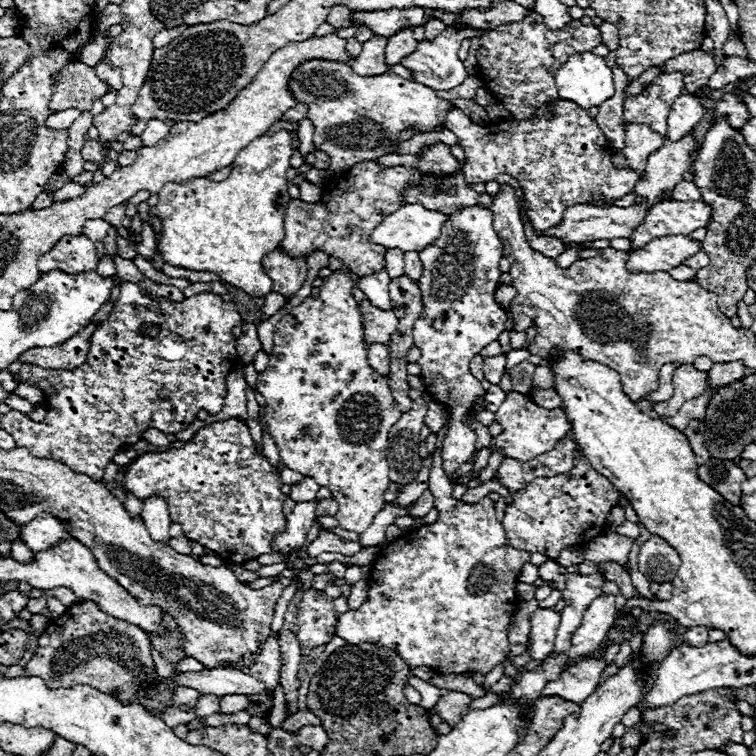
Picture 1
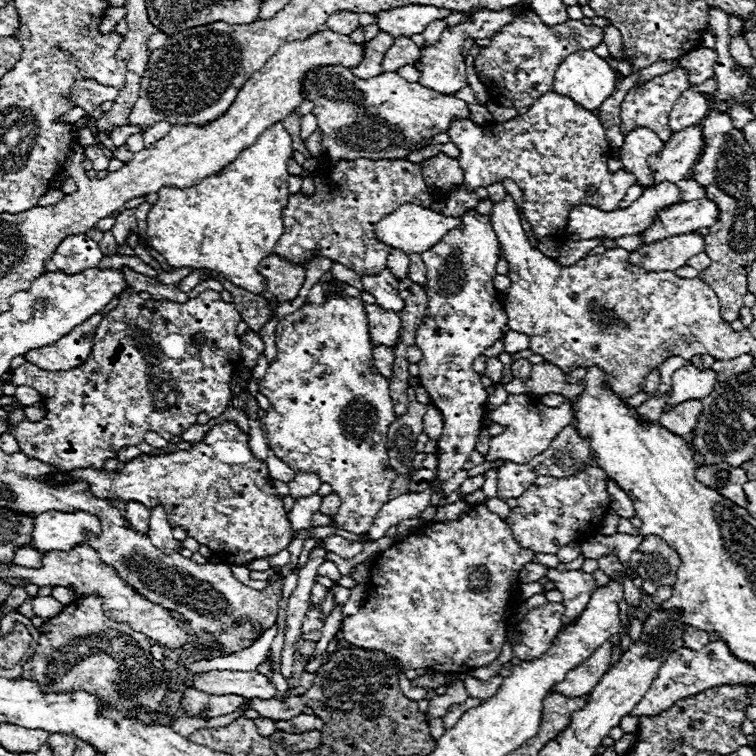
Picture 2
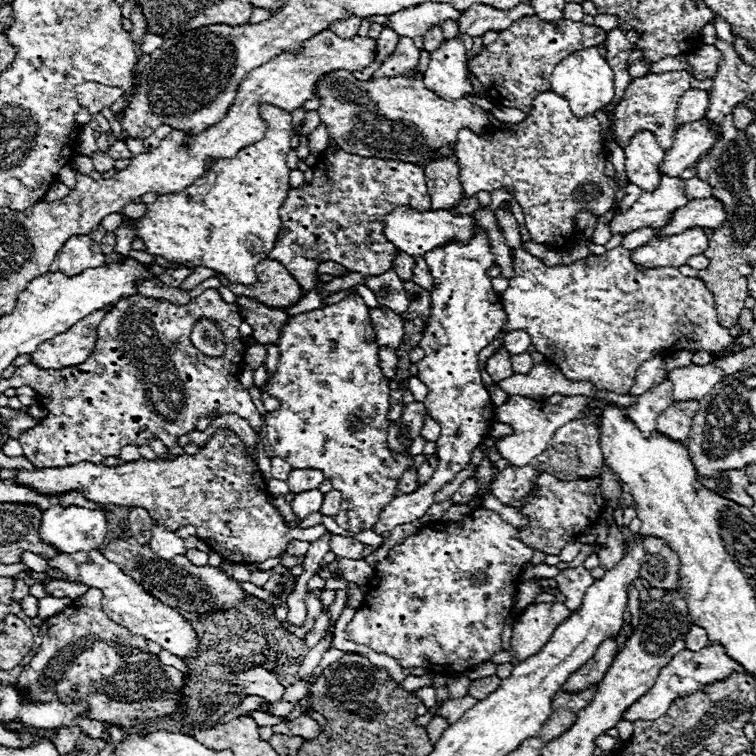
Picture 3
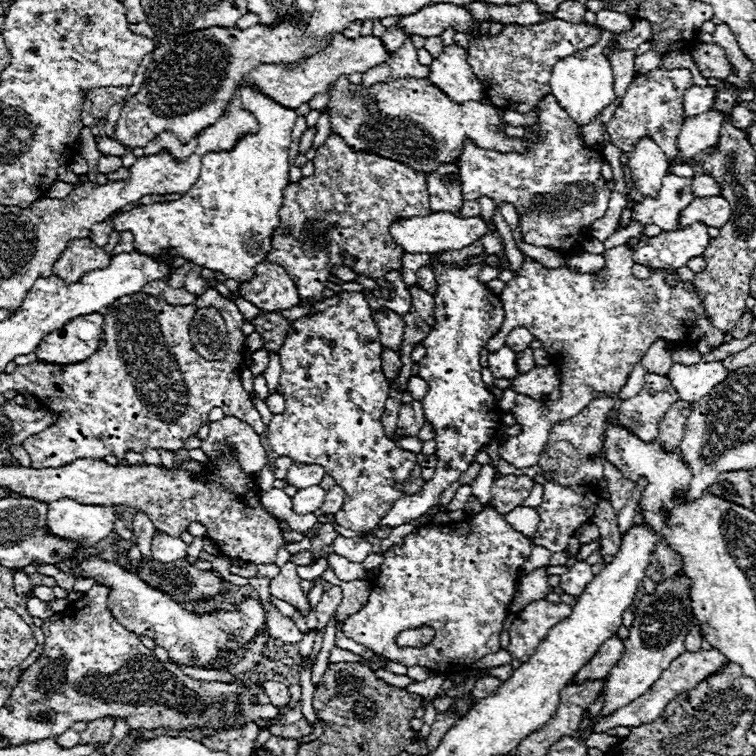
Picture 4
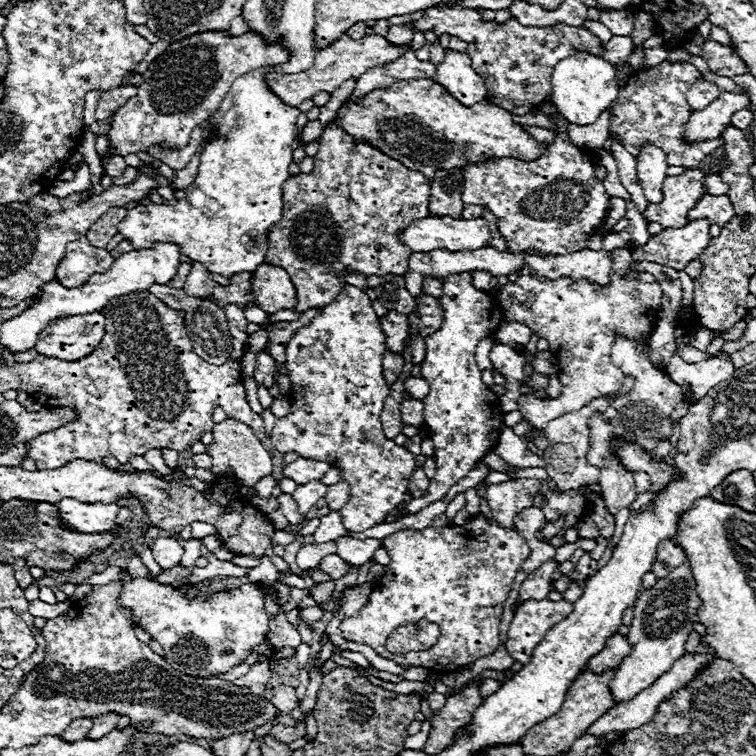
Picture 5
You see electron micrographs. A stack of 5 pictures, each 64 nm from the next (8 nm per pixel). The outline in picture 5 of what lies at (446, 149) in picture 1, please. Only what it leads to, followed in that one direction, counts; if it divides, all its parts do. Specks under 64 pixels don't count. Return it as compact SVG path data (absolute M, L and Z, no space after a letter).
M460 168L438 170L430 180L430 214L432 216L462 216L464 176Z

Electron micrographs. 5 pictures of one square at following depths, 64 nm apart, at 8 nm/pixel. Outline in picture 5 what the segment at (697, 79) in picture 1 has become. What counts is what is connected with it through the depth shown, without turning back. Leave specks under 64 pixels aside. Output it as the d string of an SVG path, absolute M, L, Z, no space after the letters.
M714 40L704 42L700 56L706 60L708 70L716 76L734 78L740 74L748 74L748 66L744 64L744 60L738 58L736 54L732 54L732 50L728 46L716 44Z

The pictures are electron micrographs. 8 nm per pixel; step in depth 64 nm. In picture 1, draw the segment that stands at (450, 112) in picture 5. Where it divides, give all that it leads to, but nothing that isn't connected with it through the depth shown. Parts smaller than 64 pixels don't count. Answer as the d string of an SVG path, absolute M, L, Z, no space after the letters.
M308 60L298 64L298 68L290 76L288 90L298 104L306 104L308 112L306 118L314 126L314 146L330 156L330 172L340 174L364 160L376 160L382 154L390 152L390 146L396 144L396 136L406 130L414 128L420 132L430 132L434 126L444 124L448 108L448 100L442 100L434 94L432 88L418 84L414 80L404 80L392 72L380 76L358 76L348 64L340 64L334 60Z

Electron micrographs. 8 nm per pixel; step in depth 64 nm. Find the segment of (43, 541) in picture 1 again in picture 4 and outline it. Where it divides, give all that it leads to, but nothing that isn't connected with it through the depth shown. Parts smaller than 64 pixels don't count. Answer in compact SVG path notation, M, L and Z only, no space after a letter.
M64 498L48 504L46 530L48 534L74 542L76 552L82 552L112 534L114 518L112 506L92 506Z

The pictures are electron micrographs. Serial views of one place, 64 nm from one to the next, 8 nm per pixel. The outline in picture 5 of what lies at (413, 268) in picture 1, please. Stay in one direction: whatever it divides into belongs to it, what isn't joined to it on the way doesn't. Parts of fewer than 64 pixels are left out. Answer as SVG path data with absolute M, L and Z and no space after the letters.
M426 276L424 282L422 282L422 290L434 298L440 298L442 296L442 282L432 278L432 276Z

